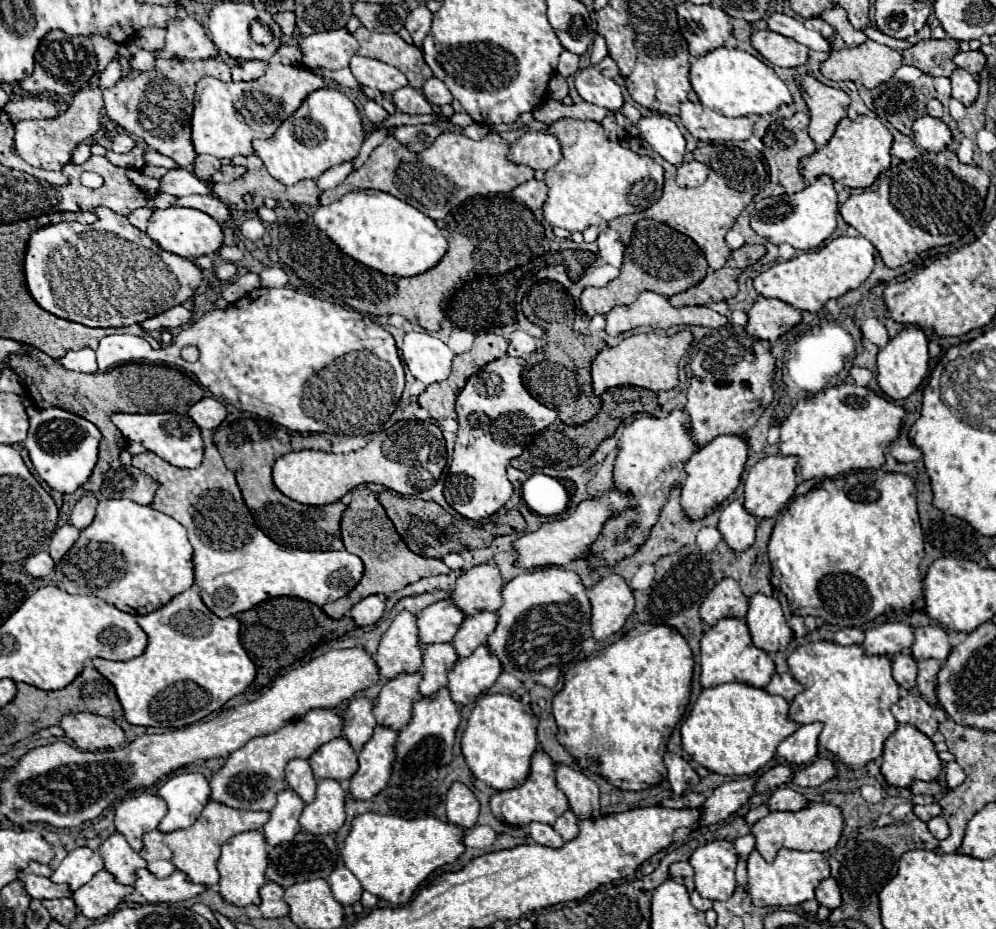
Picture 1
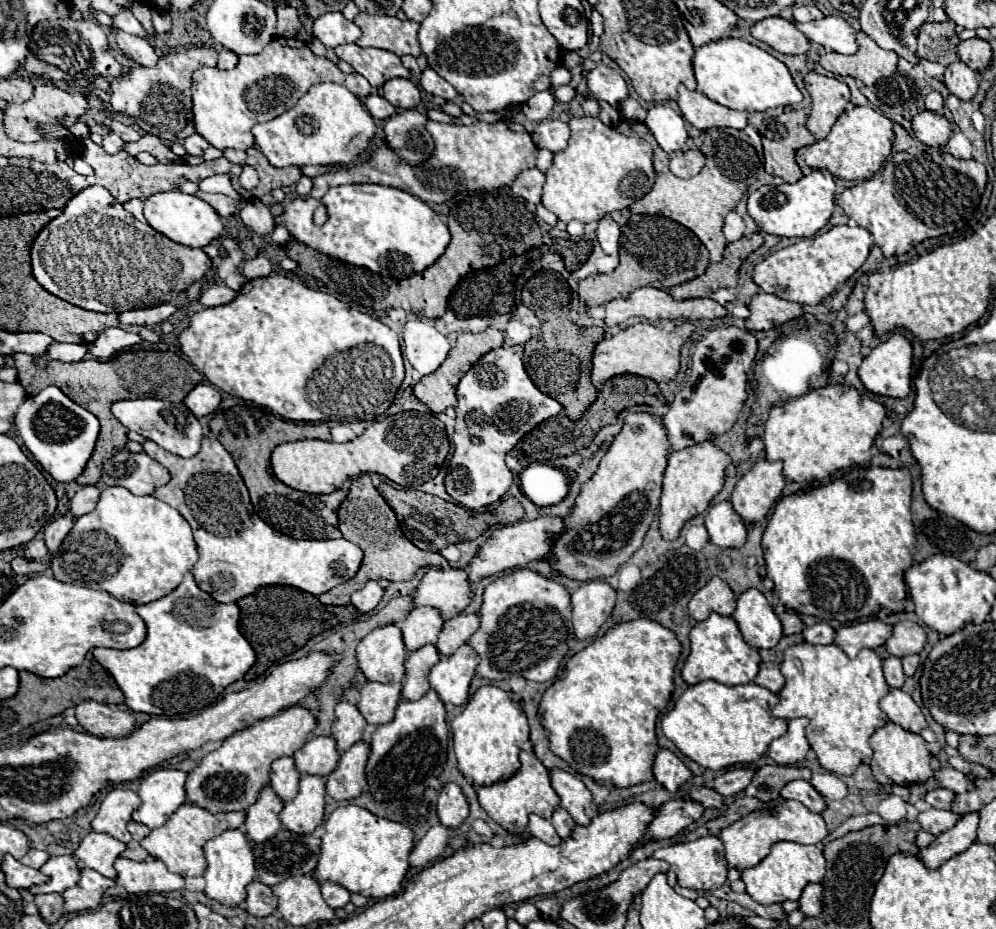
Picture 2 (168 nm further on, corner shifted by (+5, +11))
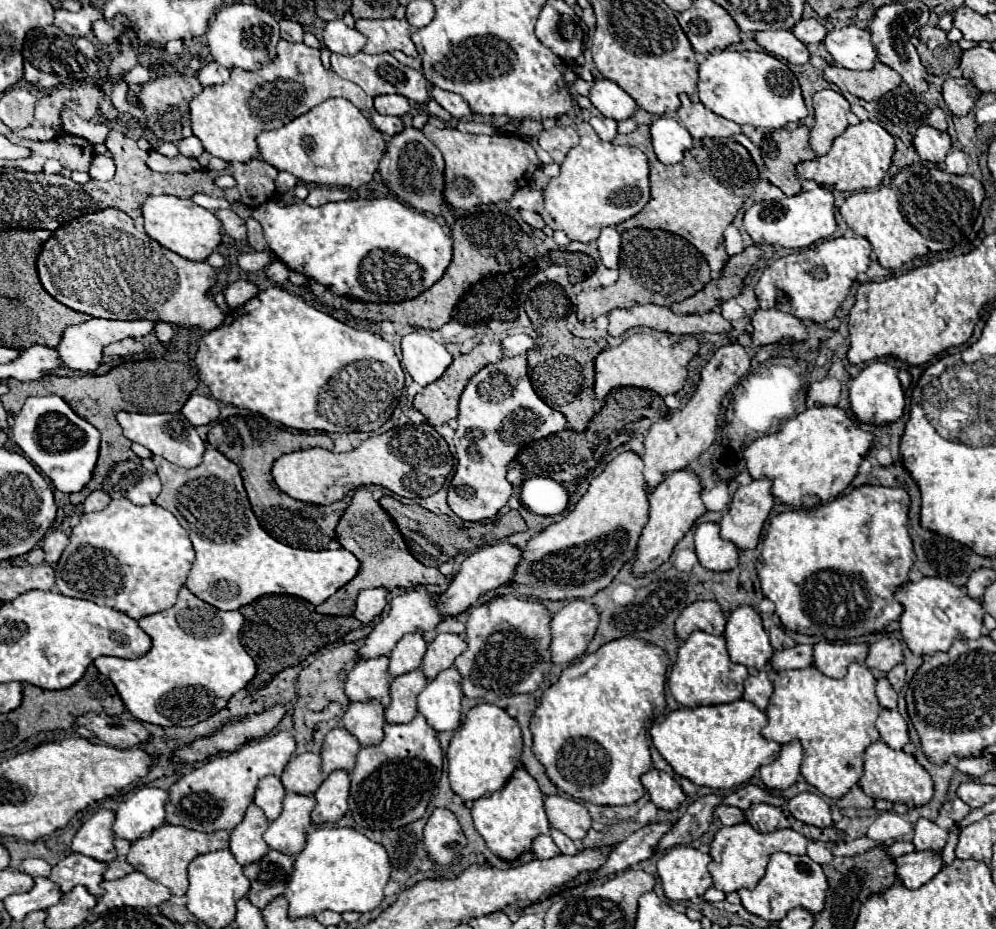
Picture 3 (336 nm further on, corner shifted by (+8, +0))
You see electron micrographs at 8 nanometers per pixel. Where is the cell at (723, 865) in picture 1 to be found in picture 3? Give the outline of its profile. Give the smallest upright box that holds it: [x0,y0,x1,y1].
[657,846,713,900]

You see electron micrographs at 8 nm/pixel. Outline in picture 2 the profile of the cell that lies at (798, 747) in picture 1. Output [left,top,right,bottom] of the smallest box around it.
[768,717,810,765]

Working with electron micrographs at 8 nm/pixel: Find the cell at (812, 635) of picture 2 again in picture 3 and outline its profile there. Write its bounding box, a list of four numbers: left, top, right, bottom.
[771,644,813,672]

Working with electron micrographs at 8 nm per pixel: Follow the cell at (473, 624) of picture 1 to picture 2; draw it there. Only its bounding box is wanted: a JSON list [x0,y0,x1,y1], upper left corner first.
[436,615,480,657]

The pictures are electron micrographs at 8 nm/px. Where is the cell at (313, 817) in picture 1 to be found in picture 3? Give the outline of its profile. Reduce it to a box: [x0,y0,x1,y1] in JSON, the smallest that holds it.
[263,792,315,856]

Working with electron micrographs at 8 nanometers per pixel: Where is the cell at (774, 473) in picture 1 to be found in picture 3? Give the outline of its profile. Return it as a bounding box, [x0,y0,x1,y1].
[721,480,775,548]

